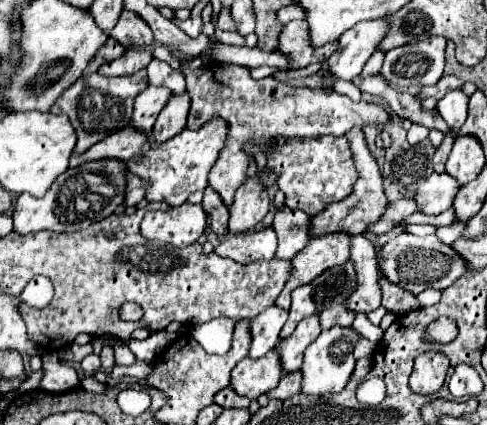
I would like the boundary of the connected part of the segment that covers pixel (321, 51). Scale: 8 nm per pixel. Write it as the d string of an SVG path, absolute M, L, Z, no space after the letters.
M292 20L284 26L280 34L280 52L292 58L292 68L304 68L312 62L324 62L336 50L336 44L326 44L320 48L312 48L308 44L308 24L304 20Z

